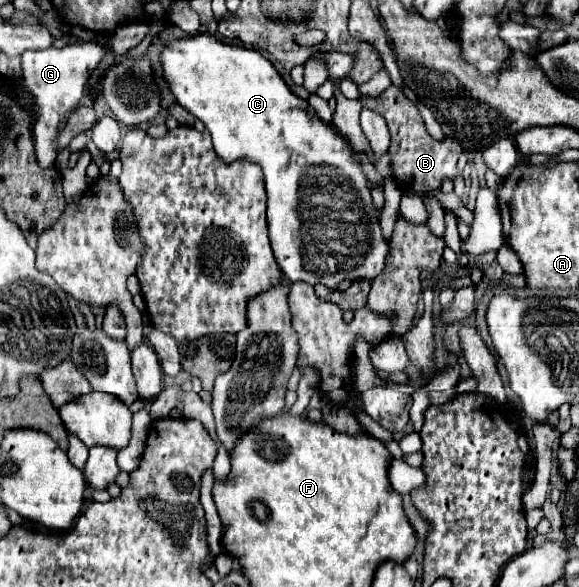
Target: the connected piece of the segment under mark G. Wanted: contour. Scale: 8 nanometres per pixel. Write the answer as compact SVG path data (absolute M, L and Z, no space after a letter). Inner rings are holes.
M78 43L66 47L50 47L48 51L26 51L22 55L22 79L26 89L34 95L38 119L34 123L34 139L36 139L36 159L40 159L42 167L50 167L56 161L56 139L60 133L60 123L78 107L84 97L84 87L88 83L90 73L96 69L100 59L104 57L106 47L100 43Z

